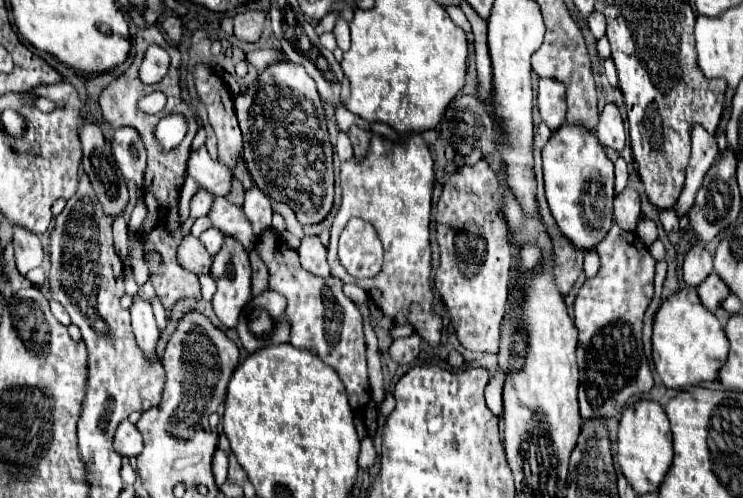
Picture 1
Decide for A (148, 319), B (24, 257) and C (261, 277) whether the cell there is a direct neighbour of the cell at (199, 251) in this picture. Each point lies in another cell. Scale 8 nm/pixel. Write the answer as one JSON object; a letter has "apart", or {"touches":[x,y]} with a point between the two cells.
{"A":"apart","B":"apart","C":"apart"}

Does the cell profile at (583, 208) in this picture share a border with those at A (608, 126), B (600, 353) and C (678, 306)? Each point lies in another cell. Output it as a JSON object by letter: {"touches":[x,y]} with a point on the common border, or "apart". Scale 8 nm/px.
{"A":{"touches":[599,140]},"B":{"touches":[604,236]},"C":"apart"}

